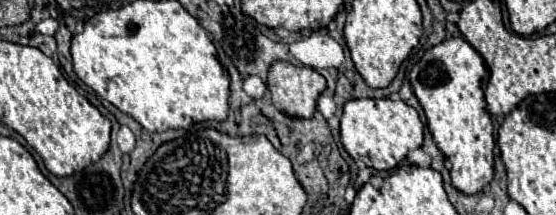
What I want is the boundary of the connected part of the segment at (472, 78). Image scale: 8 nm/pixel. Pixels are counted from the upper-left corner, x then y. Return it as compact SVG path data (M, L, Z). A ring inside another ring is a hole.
M452 37L434 45L410 73L410 83L424 107L430 133L452 163L452 185L466 195L482 191L494 177L494 127L484 101L486 79L484 59L464 37Z

